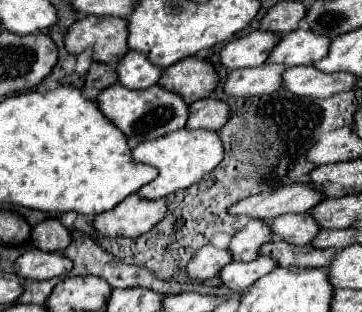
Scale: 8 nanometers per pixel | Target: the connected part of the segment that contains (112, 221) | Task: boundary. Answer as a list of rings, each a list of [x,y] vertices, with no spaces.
[[[138,194],[122,200],[112,212],[96,216],[94,226],[102,236],[138,236],[156,226],[168,212],[168,200],[146,200]]]

